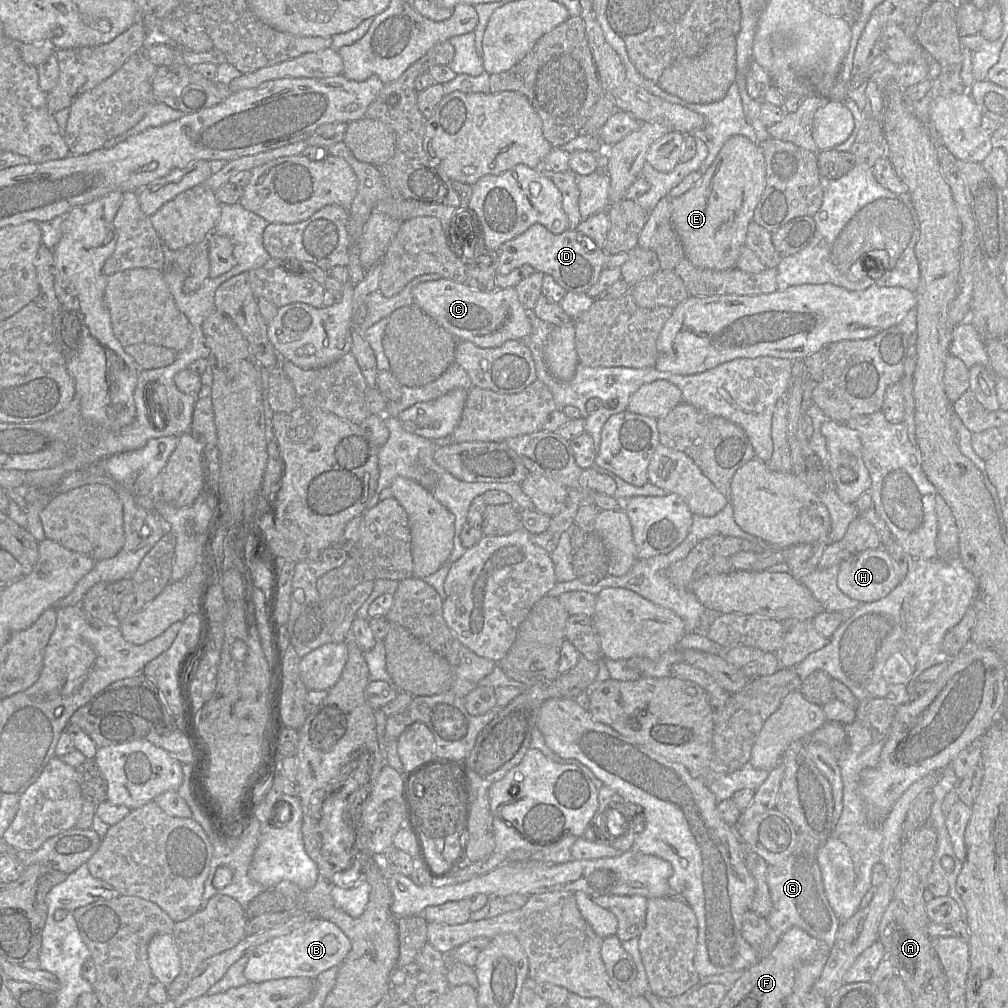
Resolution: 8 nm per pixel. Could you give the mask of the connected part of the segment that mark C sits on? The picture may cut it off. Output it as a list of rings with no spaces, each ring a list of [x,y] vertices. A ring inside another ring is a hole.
[[[441,278],[417,284],[412,293],[414,304],[457,340],[470,341],[481,348],[499,347],[508,340],[523,340],[531,332],[529,312],[520,303],[515,288],[479,291],[466,283]]]

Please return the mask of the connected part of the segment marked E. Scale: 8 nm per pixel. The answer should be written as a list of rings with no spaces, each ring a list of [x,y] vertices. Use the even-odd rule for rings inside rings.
[[[742,135],[732,136],[700,181],[687,193],[672,200],[671,221],[685,258],[698,268],[735,268],[765,187],[766,164],[759,144]]]

